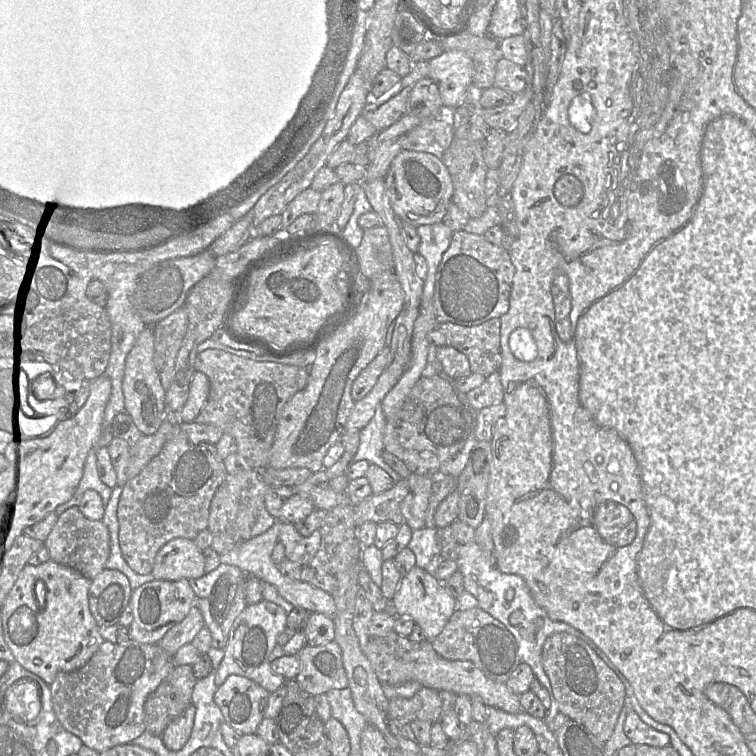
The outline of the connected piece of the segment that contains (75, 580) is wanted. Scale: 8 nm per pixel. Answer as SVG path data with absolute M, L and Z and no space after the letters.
M55 560L29 562L2 605L5 641L15 661L51 685L60 672L82 668L105 641L90 611L89 590L94 578L81 570Z

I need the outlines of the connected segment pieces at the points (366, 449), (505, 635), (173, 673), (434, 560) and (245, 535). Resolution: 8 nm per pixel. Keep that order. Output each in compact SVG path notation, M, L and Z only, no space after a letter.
M378 404L369 423L359 432L359 445L353 456L353 462L366 460L370 464L375 464L396 483L402 478L382 458L383 433L386 422L381 404Z
M479 607L456 610L441 633L431 641L433 649L450 661L469 661L495 682L506 683L522 662L518 644L511 632L498 620Z
M175 665L145 703L145 729L156 736L192 704L196 683L192 665Z
M425 526L413 530L408 547L415 554L416 566L434 576L443 560L438 539L438 528Z
M246 468L237 474L226 474L211 500L206 529L211 534L210 547L219 555L264 533L277 522L264 507L264 495L269 486L262 480L260 471Z

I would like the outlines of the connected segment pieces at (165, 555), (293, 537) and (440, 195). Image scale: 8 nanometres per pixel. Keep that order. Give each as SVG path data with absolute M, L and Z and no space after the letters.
M175 538L158 552L153 576L158 580L197 579L205 574L203 552L192 539Z
M279 521L278 542L285 547L286 559L304 567L309 566L317 553L321 534L319 530L315 530L311 535L304 537L297 531L294 524Z
M403 149L393 159L385 184L395 214L415 228L442 222L453 199L453 184L447 167L442 159L426 152Z

